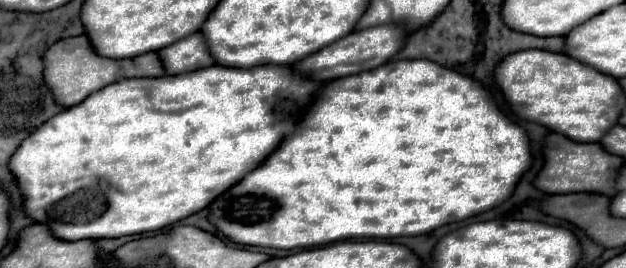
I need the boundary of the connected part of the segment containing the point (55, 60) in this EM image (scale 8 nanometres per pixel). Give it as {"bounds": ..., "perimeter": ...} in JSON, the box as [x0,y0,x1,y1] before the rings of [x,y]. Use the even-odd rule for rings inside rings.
{"bounds":[42,36,164,106],"perimeter":[[[76,36],[76,38],[64,38],[52,44],[46,54],[42,56],[44,62],[44,82],[50,86],[50,92],[54,94],[54,102],[60,102],[60,106],[74,106],[80,104],[88,94],[118,82],[120,78],[158,78],[164,76],[162,62],[156,52],[140,54],[136,58],[126,58],[126,60],[114,60],[114,62],[104,62],[102,56],[98,56],[92,46],[88,36]]]}

